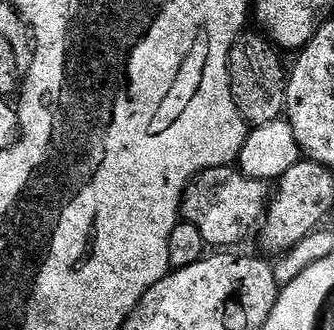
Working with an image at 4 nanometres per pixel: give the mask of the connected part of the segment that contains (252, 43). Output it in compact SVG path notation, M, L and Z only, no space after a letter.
M262 34L238 35L227 58L227 72L231 82L231 96L241 117L251 127L260 127L280 118L287 106L287 77L285 63L279 60L280 52L274 43Z

